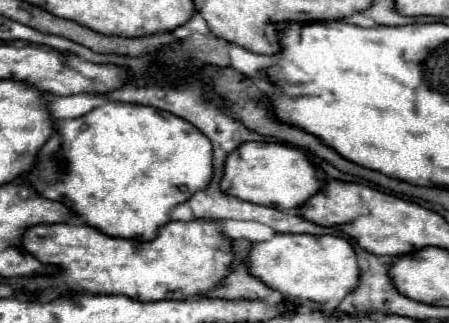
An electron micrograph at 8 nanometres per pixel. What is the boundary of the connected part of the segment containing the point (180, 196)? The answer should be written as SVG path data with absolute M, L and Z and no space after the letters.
M108 101L78 119L56 119L52 121L52 129L54 133L42 145L34 167L22 175L22 181L44 199L64 201L84 225L94 227L108 237L152 241L158 229L170 221L168 211L174 205L188 201L212 179L212 145L208 137L188 121L154 107Z

